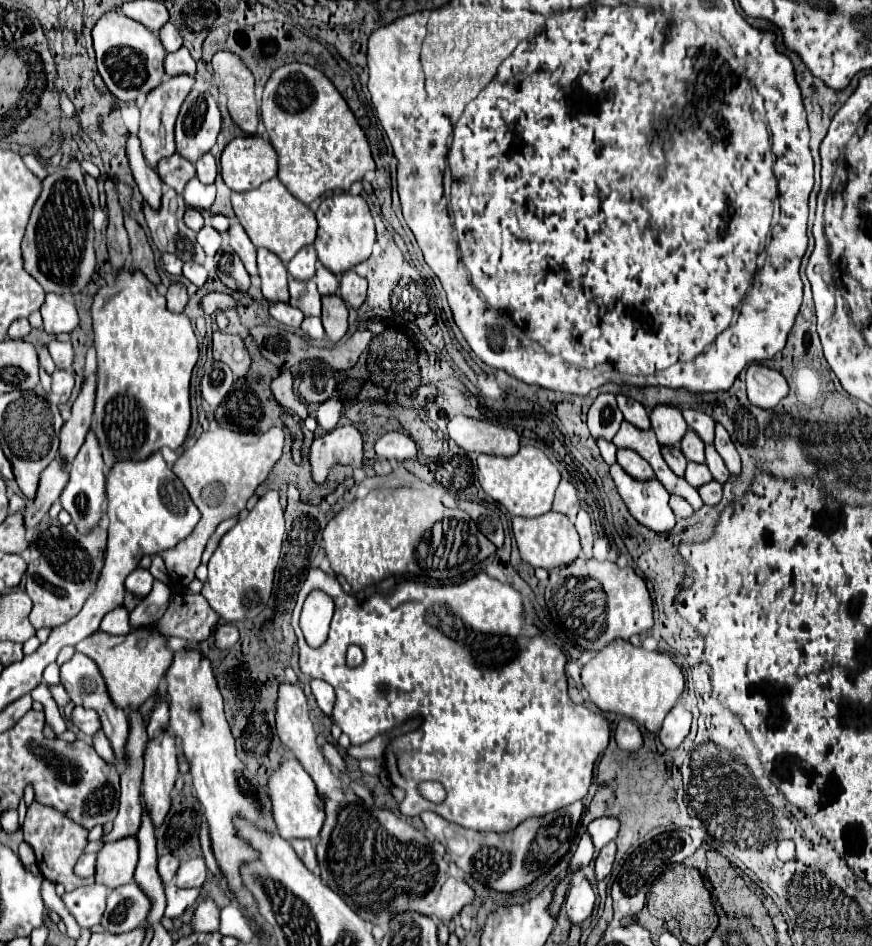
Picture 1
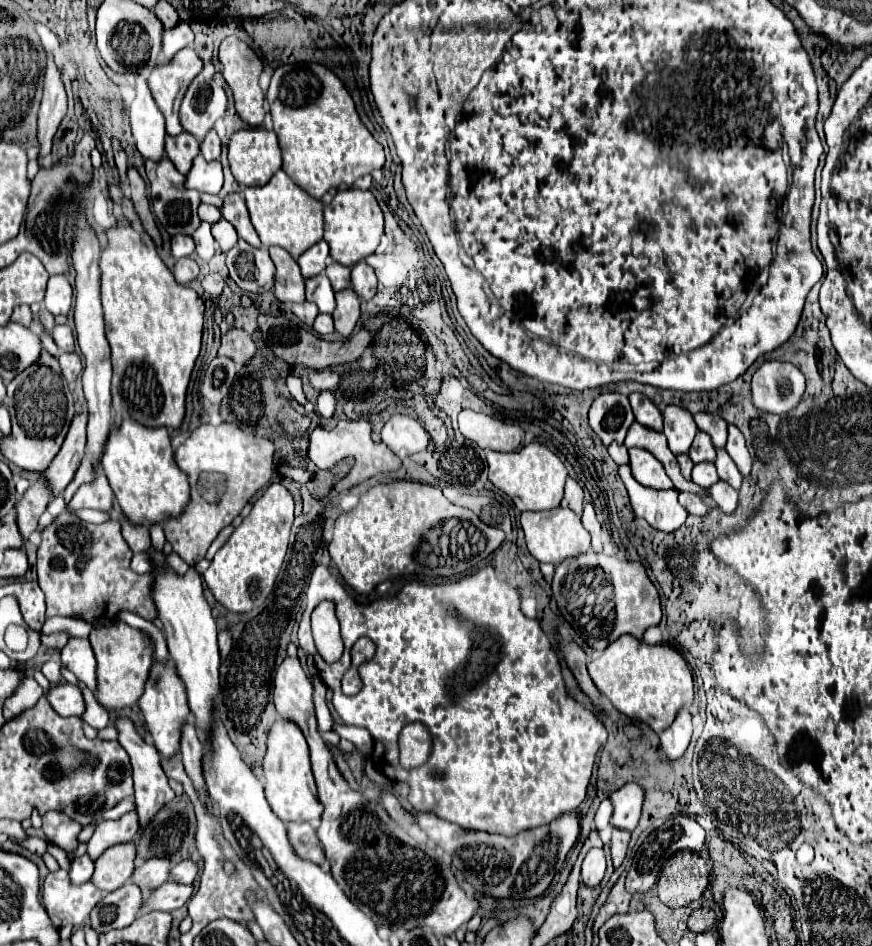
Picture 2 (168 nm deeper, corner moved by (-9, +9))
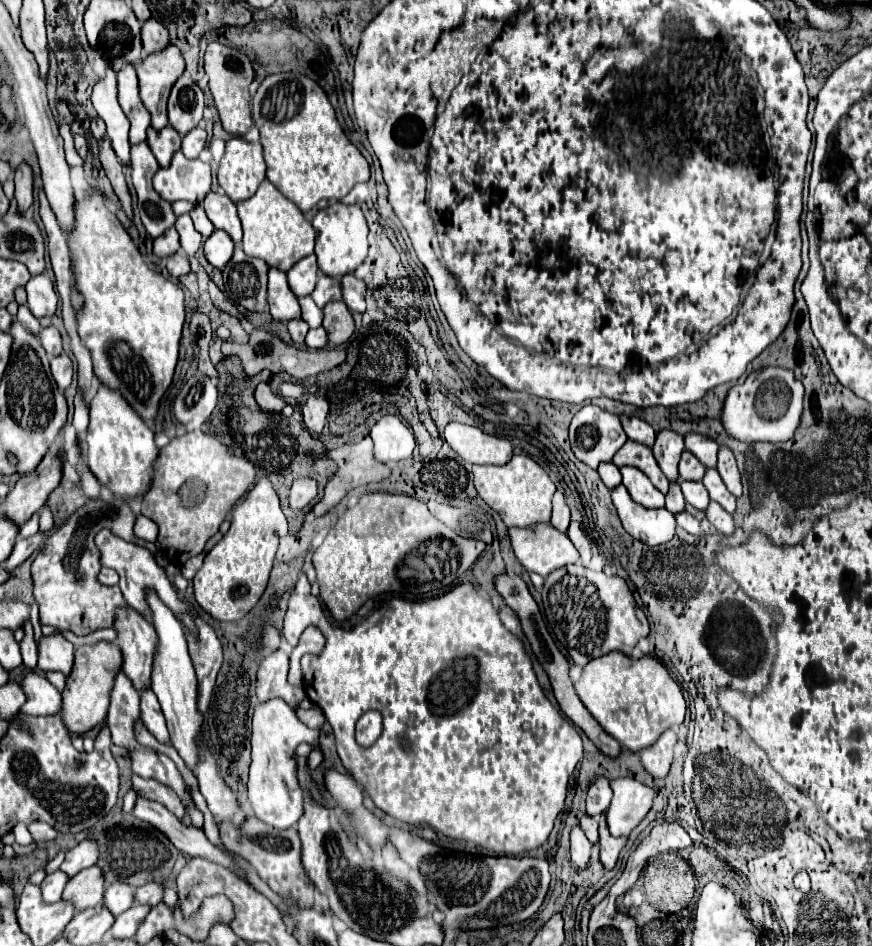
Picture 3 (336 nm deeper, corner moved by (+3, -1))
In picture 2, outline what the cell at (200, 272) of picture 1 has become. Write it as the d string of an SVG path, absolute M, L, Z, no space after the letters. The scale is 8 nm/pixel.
M200 222L200 226L196 228L196 232L192 234L194 242L196 242L196 252L202 260L210 260L216 252L216 240L210 234L210 224L208 222Z

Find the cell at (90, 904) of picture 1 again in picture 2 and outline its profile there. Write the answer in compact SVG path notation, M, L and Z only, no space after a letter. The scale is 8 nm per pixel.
M64 868L48 872L40 890L42 906L48 910L50 922L56 930L68 924L74 928L84 926L90 910L96 906L96 902L100 902L100 898L102 892L90 882L84 882L84 886L72 886Z

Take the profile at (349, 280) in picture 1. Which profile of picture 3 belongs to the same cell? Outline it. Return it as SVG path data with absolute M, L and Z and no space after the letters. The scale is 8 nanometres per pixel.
M346 274L342 278L342 294L344 302L352 312L364 312L366 310L366 284L358 280L354 274Z

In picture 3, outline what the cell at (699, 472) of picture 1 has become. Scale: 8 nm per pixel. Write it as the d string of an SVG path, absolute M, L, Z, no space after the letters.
M682 482L680 486L682 486L682 494L684 494L686 502L690 502L698 510L706 510L710 498L708 498L708 492L702 482Z

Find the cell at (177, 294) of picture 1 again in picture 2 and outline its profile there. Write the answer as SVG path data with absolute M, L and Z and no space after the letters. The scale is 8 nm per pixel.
M180 258L176 262L174 276L176 276L176 280L180 284L188 284L188 282L192 282L198 276L198 264L192 258Z

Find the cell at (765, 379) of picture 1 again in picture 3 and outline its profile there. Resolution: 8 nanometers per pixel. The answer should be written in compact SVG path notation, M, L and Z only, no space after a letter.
M762 368L752 372L746 382L736 384L730 388L724 400L724 426L726 430L744 442L784 442L792 438L794 430L798 428L800 414L802 414L802 396L804 386L794 374L786 368Z

